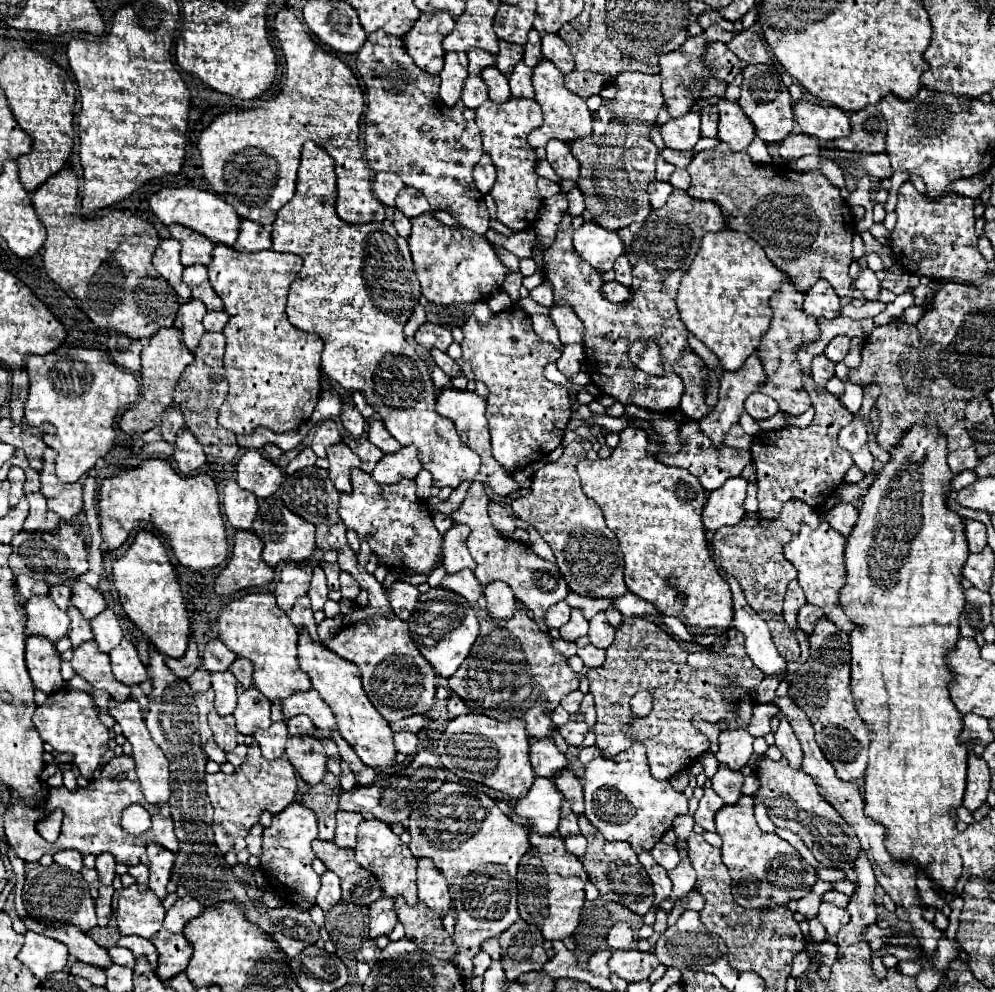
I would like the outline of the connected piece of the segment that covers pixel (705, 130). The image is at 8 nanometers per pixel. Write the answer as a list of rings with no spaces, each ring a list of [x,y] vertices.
[[[704,106],[700,118],[702,118],[702,136],[714,138],[718,132],[718,106]]]

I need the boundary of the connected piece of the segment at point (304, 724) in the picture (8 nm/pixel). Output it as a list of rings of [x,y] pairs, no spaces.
[[[292,716],[290,720],[286,720],[288,724],[288,732],[294,736],[302,736],[302,734],[310,734],[314,736],[314,726],[312,720],[308,716]]]

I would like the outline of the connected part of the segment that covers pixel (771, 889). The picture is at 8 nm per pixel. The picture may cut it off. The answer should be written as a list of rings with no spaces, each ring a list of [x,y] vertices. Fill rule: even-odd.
[[[740,796],[732,806],[716,812],[716,832],[722,838],[722,862],[732,876],[732,896],[744,908],[760,908],[772,904],[786,904],[810,892],[816,880],[816,870],[800,856],[800,852],[776,834],[766,834],[758,828],[754,818],[752,796]],[[770,868],[770,884],[766,872]]]

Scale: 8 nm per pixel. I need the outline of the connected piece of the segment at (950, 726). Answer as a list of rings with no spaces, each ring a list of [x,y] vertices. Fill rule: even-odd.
[[[914,424],[910,430],[902,434],[902,440],[890,448],[890,460],[882,466],[882,470],[876,474],[872,486],[868,488],[860,516],[856,526],[852,528],[850,536],[846,538],[846,548],[844,548],[844,560],[846,560],[846,584],[840,590],[840,606],[844,614],[856,624],[856,628],[850,632],[850,646],[852,646],[852,694],[858,706],[858,714],[862,720],[866,720],[866,726],[870,730],[870,762],[866,768],[866,778],[864,778],[864,814],[872,818],[874,822],[882,824],[886,828],[886,840],[884,846],[888,854],[902,864],[916,864],[918,868],[924,870],[924,874],[936,884],[940,890],[954,894],[956,884],[962,876],[962,858],[958,848],[954,846],[954,836],[958,834],[956,830],[956,808],[962,804],[964,788],[966,788],[966,772],[968,772],[968,746],[960,742],[960,732],[962,732],[962,714],[950,700],[948,692],[948,680],[950,672],[948,666],[944,664],[944,656],[948,650],[952,650],[960,638],[960,628],[958,620],[964,608],[964,588],[962,588],[962,566],[970,554],[968,550],[968,540],[966,540],[966,528],[964,528],[964,518],[950,510],[948,506],[948,496],[950,496],[950,486],[954,480],[954,474],[946,462],[948,456],[948,440],[944,432],[938,426],[928,426],[928,424]],[[874,576],[896,576],[890,586],[884,586],[880,580]]]

